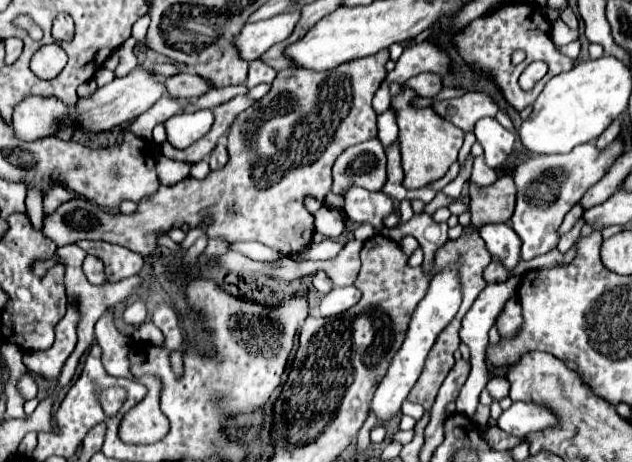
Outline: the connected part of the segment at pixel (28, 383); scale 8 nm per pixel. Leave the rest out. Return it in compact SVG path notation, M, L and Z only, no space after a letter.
M29 373L23 375L23 379L19 381L17 387L19 387L19 391L25 395L25 399L31 399L31 397L37 395L37 385L35 385L33 377L29 377Z

